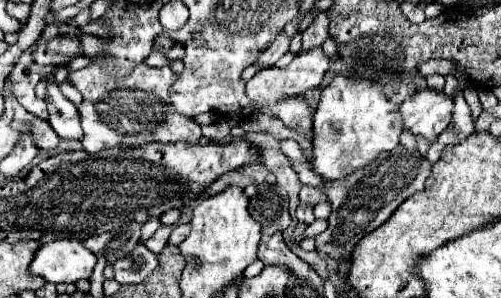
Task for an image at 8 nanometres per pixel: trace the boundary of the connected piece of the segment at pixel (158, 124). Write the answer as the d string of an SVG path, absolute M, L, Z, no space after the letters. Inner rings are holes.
M111 55L95 57L89 66L73 71L68 76L69 81L81 91L83 101L77 105L83 129L83 151L99 153L103 149L111 149L117 145L143 145L143 143L177 143L177 141L201 141L201 125L195 119L183 117L173 111L169 103L169 89L175 73L169 67L147 67L139 63L125 77L111 77L105 71L105 65L111 63Z

